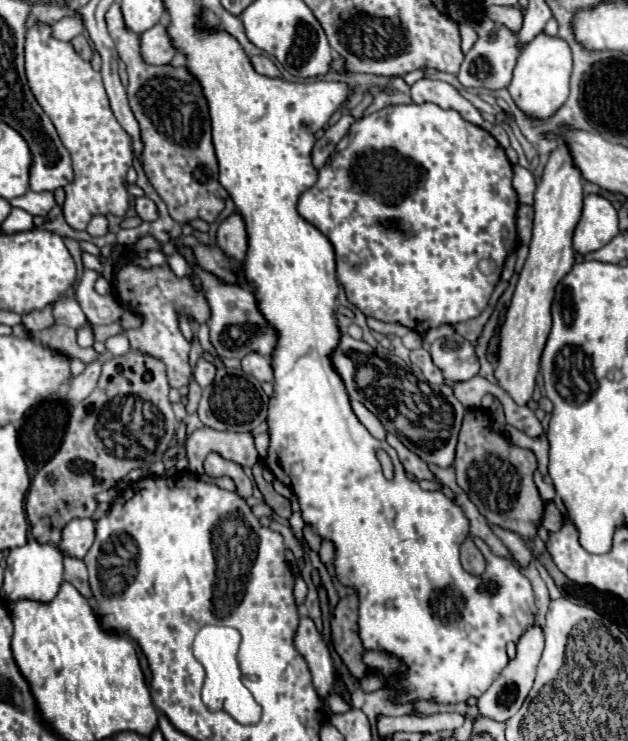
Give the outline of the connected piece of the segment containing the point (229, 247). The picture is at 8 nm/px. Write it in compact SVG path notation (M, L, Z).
M234 212L230 218L226 218L216 234L216 246L232 260L244 262L246 258L246 228L244 220L238 212Z

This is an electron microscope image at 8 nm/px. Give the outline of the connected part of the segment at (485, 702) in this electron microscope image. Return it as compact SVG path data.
M534 624L532 628L528 628L524 632L524 636L520 636L520 640L518 640L516 646L518 646L516 658L512 658L506 664L506 668L500 672L500 676L492 682L492 686L476 702L478 712L484 718L492 718L496 722L506 722L506 720L510 720L520 710L520 706L526 700L526 696L530 692L530 686L534 682L536 666L538 666L538 660L542 656L542 650L544 650L544 632L542 632L542 628L538 624Z

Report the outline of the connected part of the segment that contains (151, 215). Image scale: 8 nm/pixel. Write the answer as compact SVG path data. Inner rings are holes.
M146 196L144 198L136 198L134 200L134 208L136 208L136 214L142 220L156 220L156 204L152 200L148 200Z

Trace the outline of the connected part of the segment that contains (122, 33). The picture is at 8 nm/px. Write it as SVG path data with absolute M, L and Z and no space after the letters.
M116 2L106 12L106 24L118 56L128 68L130 84L126 92L130 108L142 130L142 162L150 184L166 202L172 220L178 224L186 224L196 218L212 224L224 210L228 192L218 182L218 162L210 138L208 106L198 80L190 76L184 66L150 66L142 62L138 46L140 36L126 30Z

